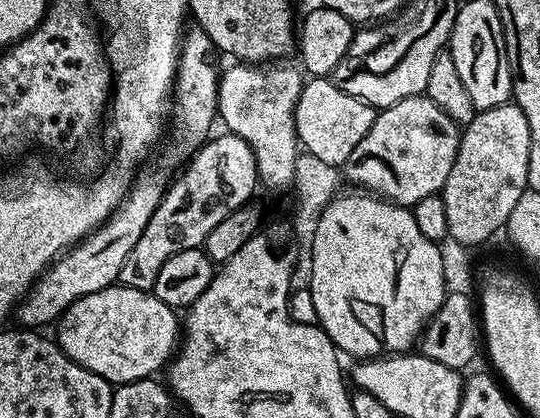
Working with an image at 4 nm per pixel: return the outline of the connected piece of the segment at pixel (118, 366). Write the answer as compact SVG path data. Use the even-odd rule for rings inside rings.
M115 284L73 302L56 323L56 341L73 362L88 368L88 372L96 372L104 381L111 384L135 382L157 375L157 370L161 366L163 369L174 357L180 342L180 318L174 314L177 314L175 307L164 304L151 291Z

